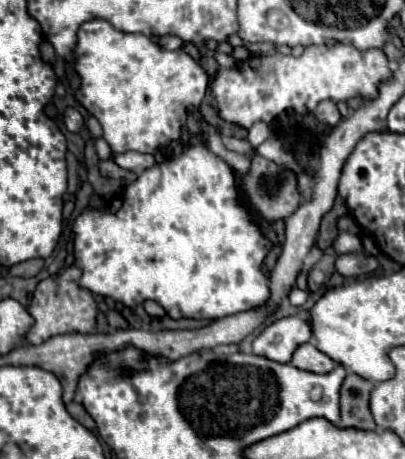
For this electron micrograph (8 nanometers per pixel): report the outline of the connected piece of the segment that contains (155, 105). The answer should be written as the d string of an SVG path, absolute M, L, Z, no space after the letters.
M90 20L80 26L74 46L74 68L82 80L76 100L102 124L102 138L110 144L114 154L128 150L154 154L160 146L178 140L186 124L186 108L200 106L208 88L208 74L182 48L172 52L164 50L148 36L116 30L106 20Z

